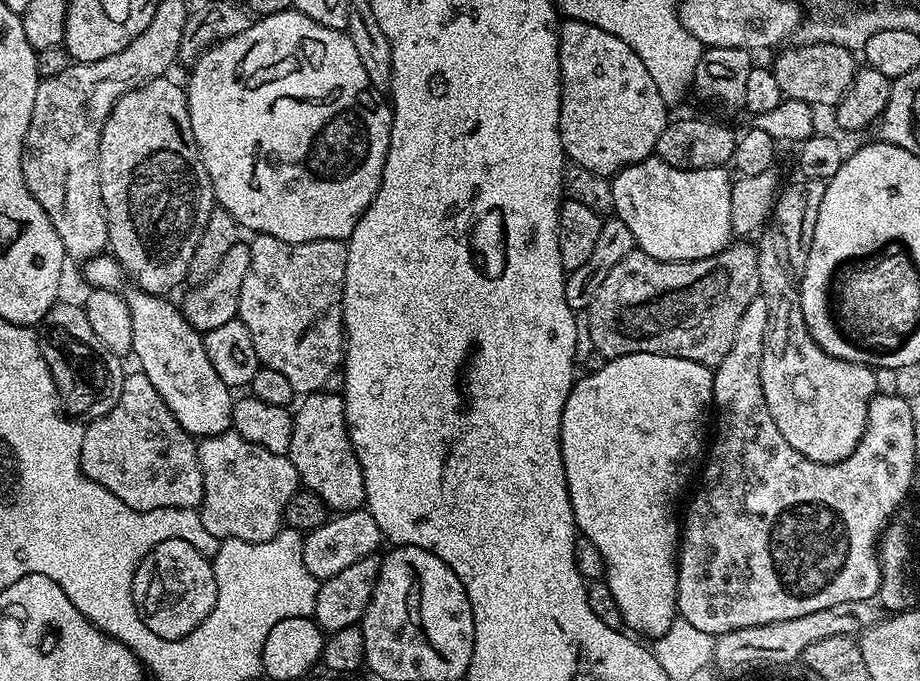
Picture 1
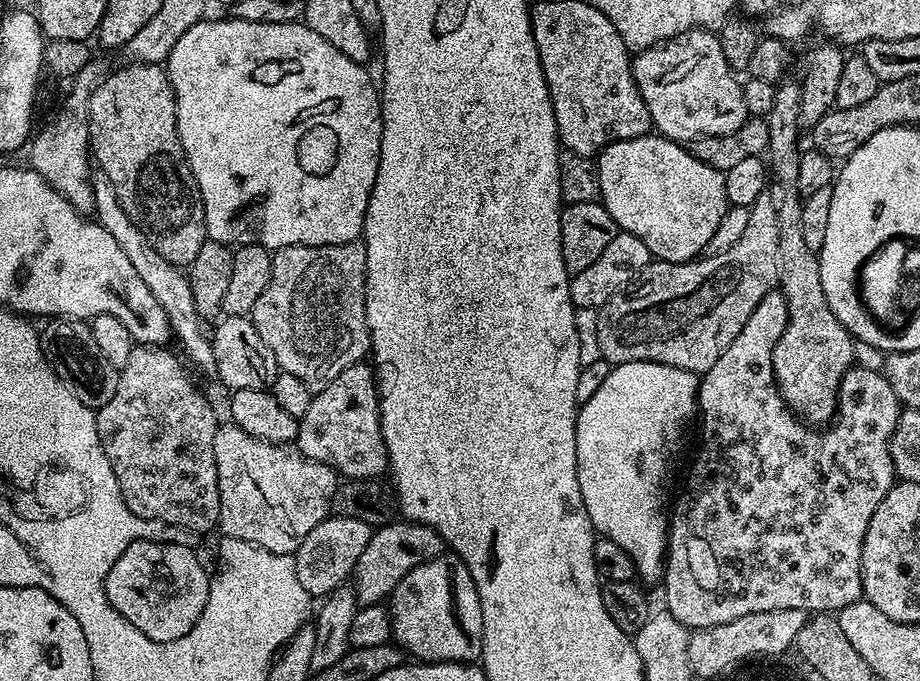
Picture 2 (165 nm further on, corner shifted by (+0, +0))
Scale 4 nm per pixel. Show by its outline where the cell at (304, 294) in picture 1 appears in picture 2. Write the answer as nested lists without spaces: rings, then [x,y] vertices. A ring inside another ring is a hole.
[[[363,239],[326,246],[291,244],[272,252],[270,282],[266,290],[262,290],[262,298],[254,302],[250,319],[262,342],[266,342],[270,354],[274,354],[279,371],[294,374],[294,378],[306,382],[308,389],[315,394],[330,386],[330,382],[334,382],[342,370],[361,363],[369,355],[372,343],[364,305],[365,282],[366,246]]]

